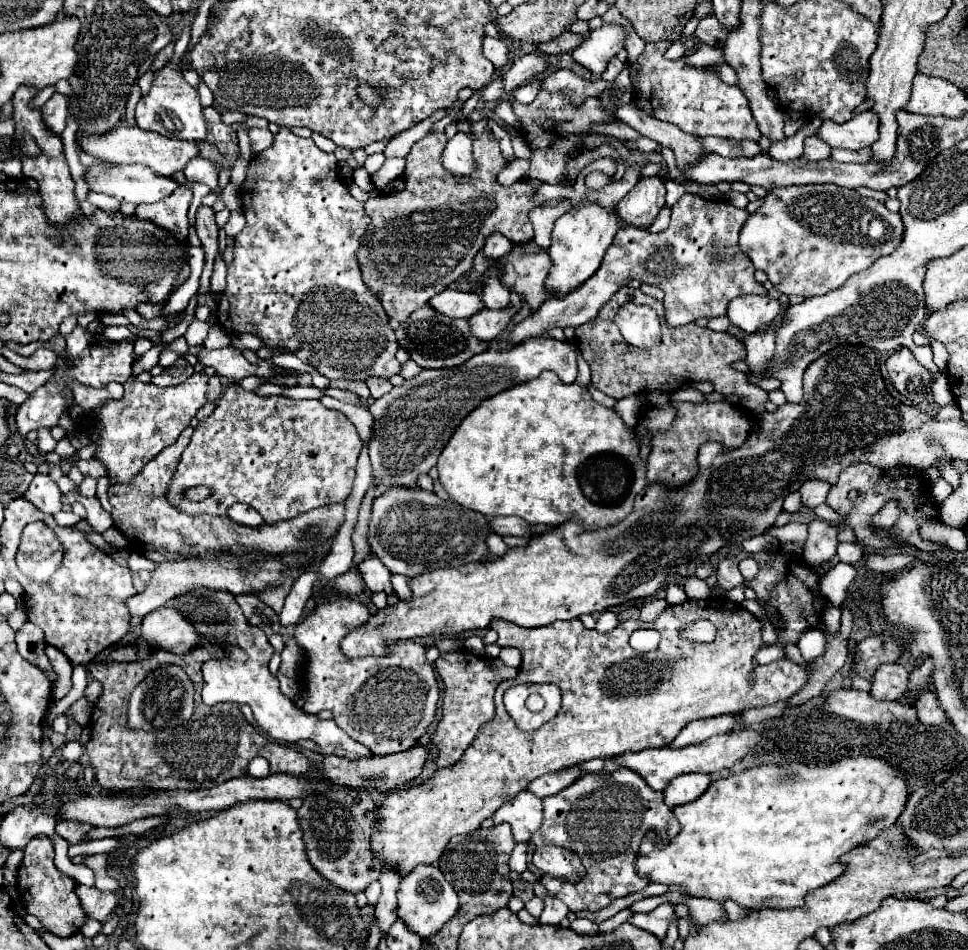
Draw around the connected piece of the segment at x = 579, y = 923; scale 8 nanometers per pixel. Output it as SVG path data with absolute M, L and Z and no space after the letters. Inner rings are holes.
M576 918L571 922L570 928L579 934L598 933L598 925L587 918Z

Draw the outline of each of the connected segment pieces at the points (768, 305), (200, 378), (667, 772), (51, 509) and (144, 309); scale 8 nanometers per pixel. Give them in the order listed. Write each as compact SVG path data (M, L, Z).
M738 296L728 306L728 318L734 326L756 332L762 324L772 322L780 314L780 302L768 296Z
M192 374L186 382L178 386L156 386L144 384L136 376L124 384L124 396L120 400L106 400L92 414L88 414L88 428L80 432L96 444L94 458L100 460L108 472L108 478L116 484L130 484L134 476L158 456L166 446L172 446L196 412L208 402L206 400L208 374Z
M738 728L734 732L728 732L728 734L720 734L720 736L712 736L710 740L704 740L702 744L696 744L696 746L690 746L690 748L680 748L680 750L674 750L674 748L668 748L668 746L660 746L660 748L648 748L648 750L642 750L642 752L636 752L636 754L624 754L616 760L610 760L606 762L606 772L614 772L616 768L620 766L626 766L634 772L638 772L650 788L654 790L664 790L666 784L678 776L678 774L686 774L686 772L702 772L702 774L712 774L712 772L720 772L722 768L730 768L734 766L738 760L742 760L748 752L756 750L758 744L760 744L760 734L754 732L752 728Z
M36 474L26 490L26 498L44 514L58 514L62 510L62 492L48 474Z
M146 302L146 304L138 306L138 314L142 318L146 318L146 320L160 316L160 310L162 310L162 304L150 304L150 302Z

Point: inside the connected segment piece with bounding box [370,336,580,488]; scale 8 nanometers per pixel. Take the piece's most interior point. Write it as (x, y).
(413, 423)

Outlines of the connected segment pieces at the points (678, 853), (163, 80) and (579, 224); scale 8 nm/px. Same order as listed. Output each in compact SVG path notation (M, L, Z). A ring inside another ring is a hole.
M854 756L834 762L830 766L758 766L744 770L736 776L722 778L710 784L710 788L694 802L674 808L674 816L680 822L680 832L668 844L658 844L656 832L640 844L636 872L650 882L680 886L692 896L710 898L718 904L732 900L746 910L762 908L794 908L802 904L802 898L844 872L838 862L850 848L876 838L878 828L886 828L896 822L906 804L906 780L886 764L886 760ZM884 816L884 824L872 828L870 820Z
M186 26L182 30L182 34L176 40L176 48L174 48L174 58L170 60L170 66L162 70L162 74L154 80L150 92L146 96L140 98L138 106L136 106L136 124L142 130L150 130L150 132L158 132L166 138L178 138L178 140L206 140L208 136L208 128L206 128L206 120L202 116L202 106L200 106L200 98L198 92L186 84L186 80L176 72L180 58L184 56L188 44L190 44L190 26Z
M582 202L580 206L574 206L570 212L560 216L552 230L552 244L550 244L550 256L552 256L552 268L546 278L546 288L554 290L554 296L562 298L574 288L578 288L582 282L586 282L602 264L604 252L612 244L616 232L620 230L620 218L614 208L604 208L596 202Z

